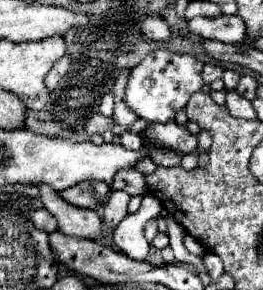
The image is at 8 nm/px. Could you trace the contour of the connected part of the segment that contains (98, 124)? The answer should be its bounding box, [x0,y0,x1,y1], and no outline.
[87,113,113,135]

